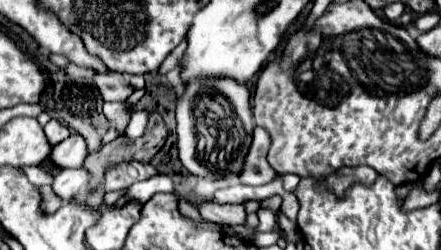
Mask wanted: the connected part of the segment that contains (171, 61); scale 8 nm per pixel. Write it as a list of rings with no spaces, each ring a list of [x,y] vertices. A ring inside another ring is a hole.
[[[182,41],[168,57],[166,57],[166,61],[160,65],[160,69],[158,69],[158,73],[168,73],[170,69],[174,69],[176,65],[178,65],[178,61],[180,61],[180,57],[184,55],[184,49],[186,49],[186,41]]]

